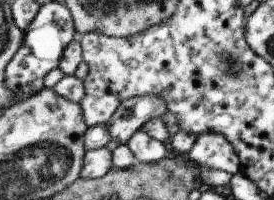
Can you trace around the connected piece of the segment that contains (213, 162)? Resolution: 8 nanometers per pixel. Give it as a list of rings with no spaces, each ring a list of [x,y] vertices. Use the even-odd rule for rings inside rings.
[[[206,133],[198,137],[194,148],[185,157],[199,170],[226,171],[232,176],[244,171],[234,147],[221,134]]]

